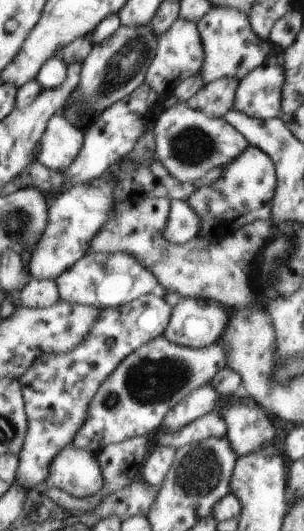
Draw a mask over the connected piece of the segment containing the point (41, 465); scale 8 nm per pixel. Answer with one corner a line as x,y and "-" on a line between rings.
159,291
141,296
123,307
101,309
89,336
77,344
77,350
41,356
41,360
20,378
28,429
18,456
16,480
25,492
37,483
46,482
53,458
63,452
63,448
73,445
75,434
87,420
89,402
101,384
134,350
164,334
171,313
172,302
164,299

